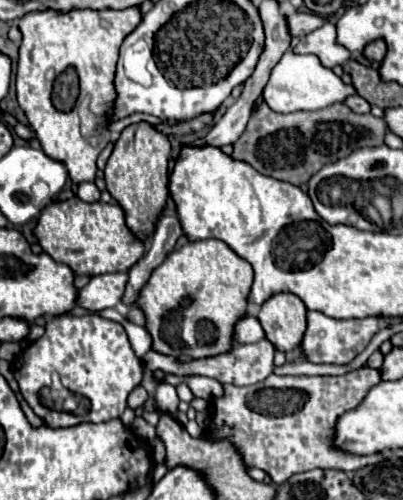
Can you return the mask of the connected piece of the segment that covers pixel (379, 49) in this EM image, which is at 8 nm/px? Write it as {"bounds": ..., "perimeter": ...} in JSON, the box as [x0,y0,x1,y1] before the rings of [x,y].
{"bounds":[364,39,386,63],"perimeter":[[[382,39],[372,41],[372,43],[366,45],[366,49],[364,49],[364,57],[366,57],[368,61],[374,61],[374,63],[382,61],[384,55],[386,55],[386,43],[384,43]]]}

